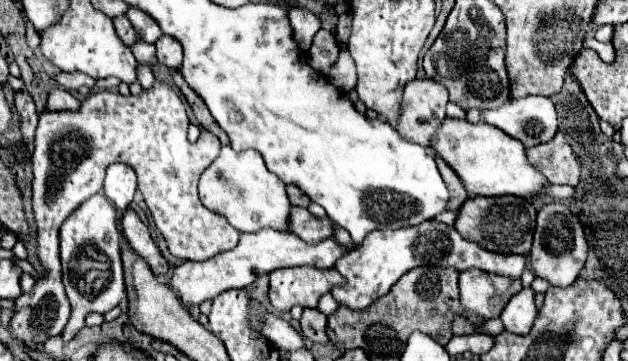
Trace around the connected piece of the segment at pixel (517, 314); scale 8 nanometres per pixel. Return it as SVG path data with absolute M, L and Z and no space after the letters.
M523 288L519 294L515 294L509 300L505 310L501 312L501 322L503 322L507 332L519 334L519 336L529 334L529 330L533 326L533 320L537 316L533 296L535 296L535 292L531 288Z

